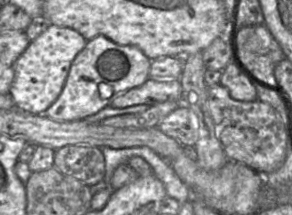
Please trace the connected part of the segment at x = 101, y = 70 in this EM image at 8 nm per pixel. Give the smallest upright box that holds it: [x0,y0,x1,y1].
[44,35,151,122]

